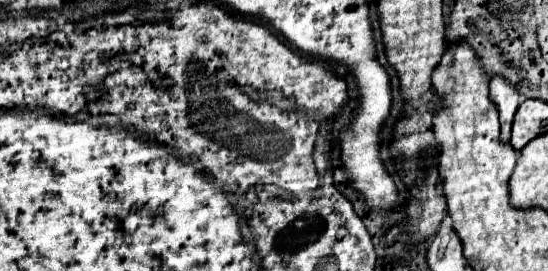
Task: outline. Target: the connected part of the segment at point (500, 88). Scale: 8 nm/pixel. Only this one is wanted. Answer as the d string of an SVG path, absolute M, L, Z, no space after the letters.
M494 75L490 79L490 99L496 103L496 107L500 111L502 141L510 141L510 127L512 127L514 113L520 105L520 93L504 77Z

